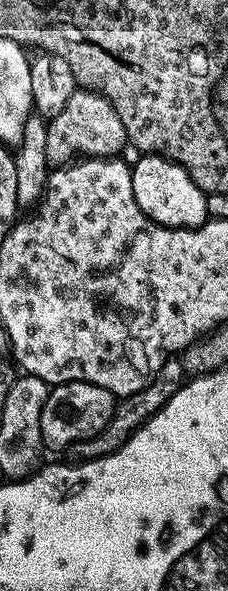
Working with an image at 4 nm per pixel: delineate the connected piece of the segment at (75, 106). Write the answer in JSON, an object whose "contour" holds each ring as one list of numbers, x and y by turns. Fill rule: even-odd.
{"contour":[[75,90,64,110,49,119,46,133,46,162,50,166,66,166,79,158,114,158,128,144,124,122,120,122,116,110,112,110,110,103,100,94,85,90]]}

